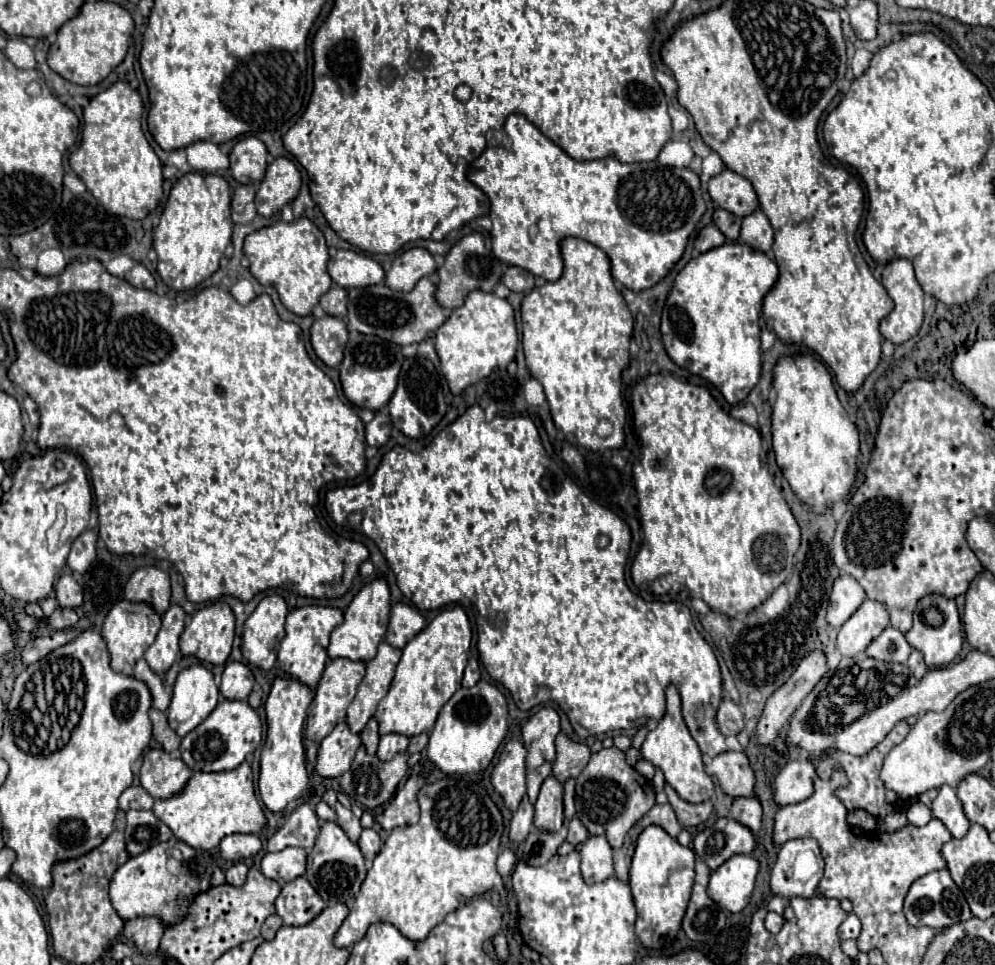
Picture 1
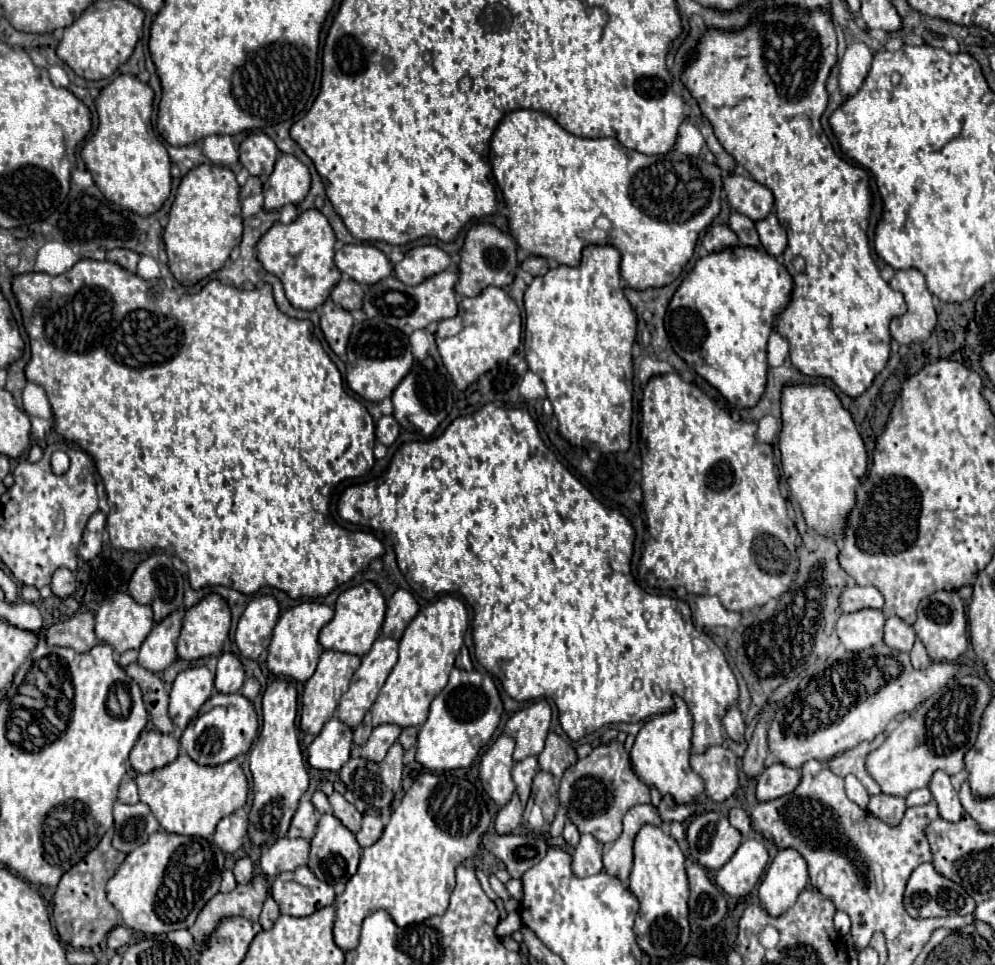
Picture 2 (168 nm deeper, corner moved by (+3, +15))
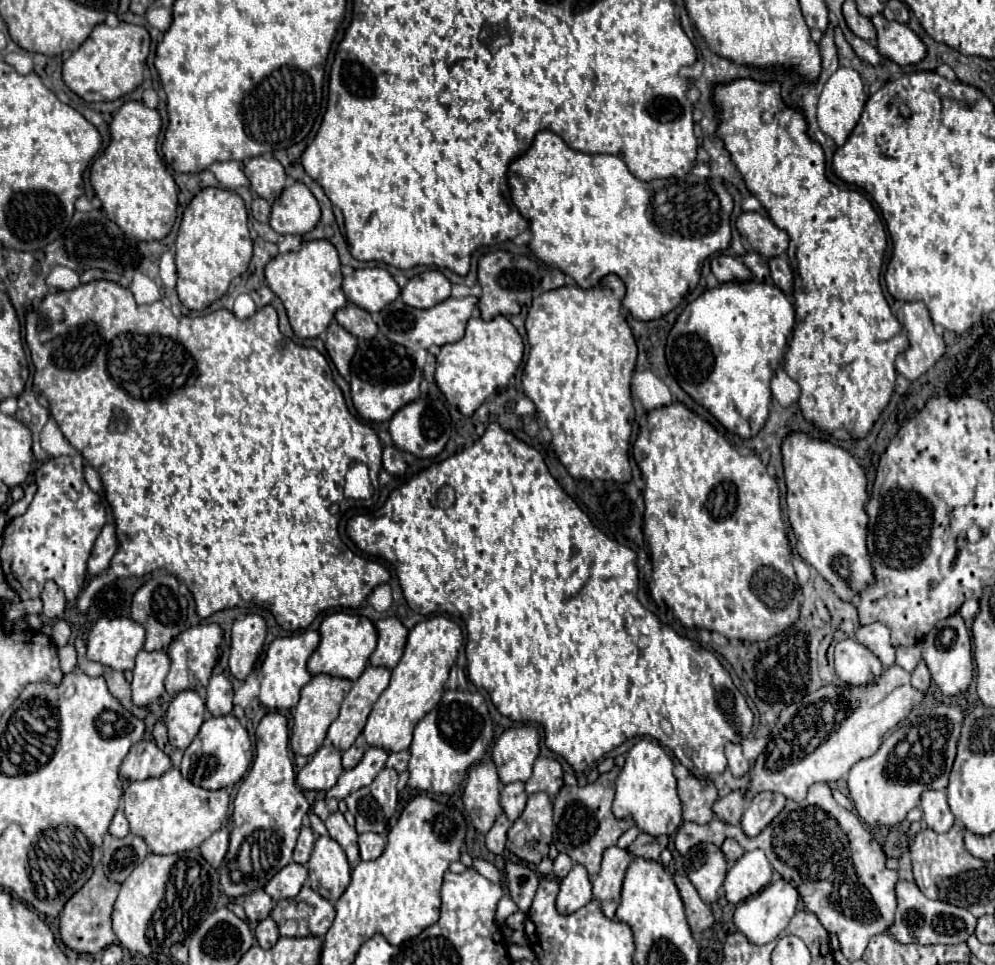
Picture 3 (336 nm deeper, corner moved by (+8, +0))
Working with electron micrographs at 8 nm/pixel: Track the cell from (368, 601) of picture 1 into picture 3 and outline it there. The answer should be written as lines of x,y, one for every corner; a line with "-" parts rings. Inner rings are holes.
331,613
321,621
319,627
321,643
313,651
307,661
307,671
311,675
331,675
339,679
357,681
367,667
367,661
377,645
377,631
375,625
363,615
349,615
349,613

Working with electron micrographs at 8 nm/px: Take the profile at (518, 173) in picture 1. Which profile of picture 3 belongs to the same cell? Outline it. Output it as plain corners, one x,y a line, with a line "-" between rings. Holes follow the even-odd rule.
541,131
541,133
537,133
535,141
527,149
527,153
523,153
519,159
515,159
515,163
511,163
511,167
509,167
509,187
511,187
511,197
513,197
515,207
521,211
523,217
527,217
531,221
531,231
533,231
533,239
529,243
531,251
541,261
559,267
567,277
571,277
583,289
597,287
601,283
601,279
605,279
607,275
617,275
625,283
625,287
627,287
627,293
625,293
625,299
623,299
623,307
635,319
639,319
639,321
659,319
659,317
667,315
669,311
673,311
679,303
683,303
685,297
687,297
687,293
697,287
703,263
711,255
725,251
729,247
729,243
731,243
733,197
731,197
731,193
725,189
725,185
719,179
701,179
701,177
689,173
683,179
641,181
635,175
631,175
631,171
627,169
627,165
623,163
623,159
619,159
617,155
589,155
589,153
575,151
559,135
555,135
553,131

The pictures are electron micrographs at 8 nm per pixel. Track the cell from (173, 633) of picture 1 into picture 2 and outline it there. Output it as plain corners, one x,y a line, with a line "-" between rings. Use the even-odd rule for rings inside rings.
174,610
164,620
156,622
144,644
140,646
138,664
150,672
162,672
176,656
176,640
180,636
182,616

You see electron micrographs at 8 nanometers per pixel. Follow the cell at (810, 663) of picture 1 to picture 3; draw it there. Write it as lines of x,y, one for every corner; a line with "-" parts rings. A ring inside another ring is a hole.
733,791
731,795
719,799
713,805
715,817
725,821
727,825
739,825
743,809
745,809
745,793
743,791

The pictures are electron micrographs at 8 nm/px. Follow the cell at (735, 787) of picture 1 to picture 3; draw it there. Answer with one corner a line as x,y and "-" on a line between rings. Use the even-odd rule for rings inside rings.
693,775
677,781
677,793
683,807
683,821
705,825
713,819
713,803
717,801
717,789
701,783

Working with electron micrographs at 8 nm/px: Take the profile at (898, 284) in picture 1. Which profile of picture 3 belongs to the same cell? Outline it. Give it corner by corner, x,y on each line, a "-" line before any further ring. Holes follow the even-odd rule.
921,301
905,303
899,309
899,323
907,329
911,347
899,355
897,371
907,381
915,381
943,357
945,343
943,337
935,333
929,309

